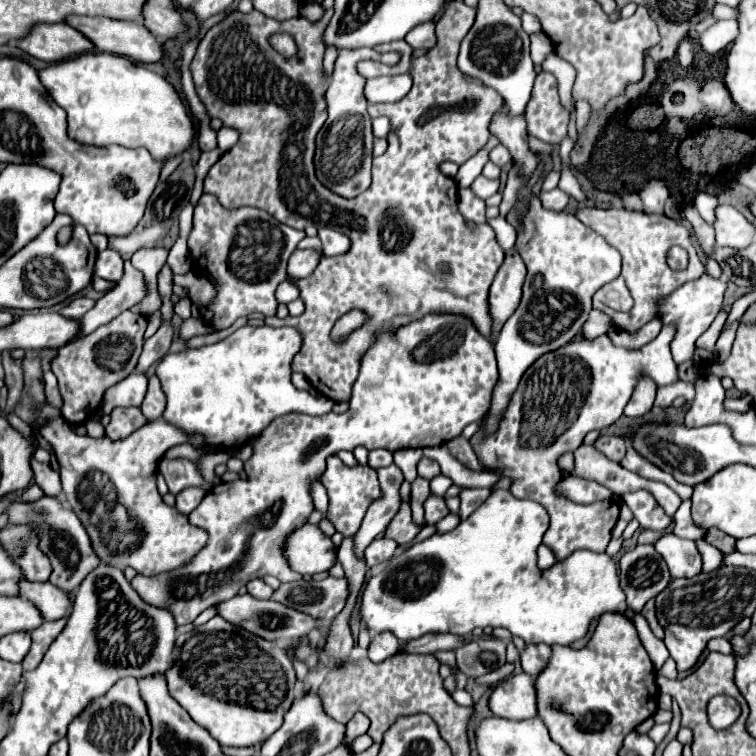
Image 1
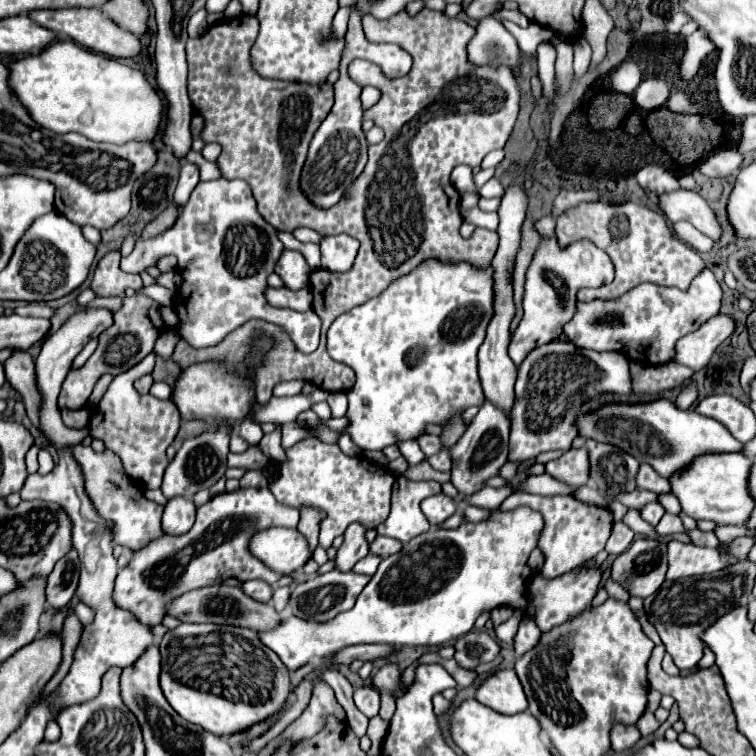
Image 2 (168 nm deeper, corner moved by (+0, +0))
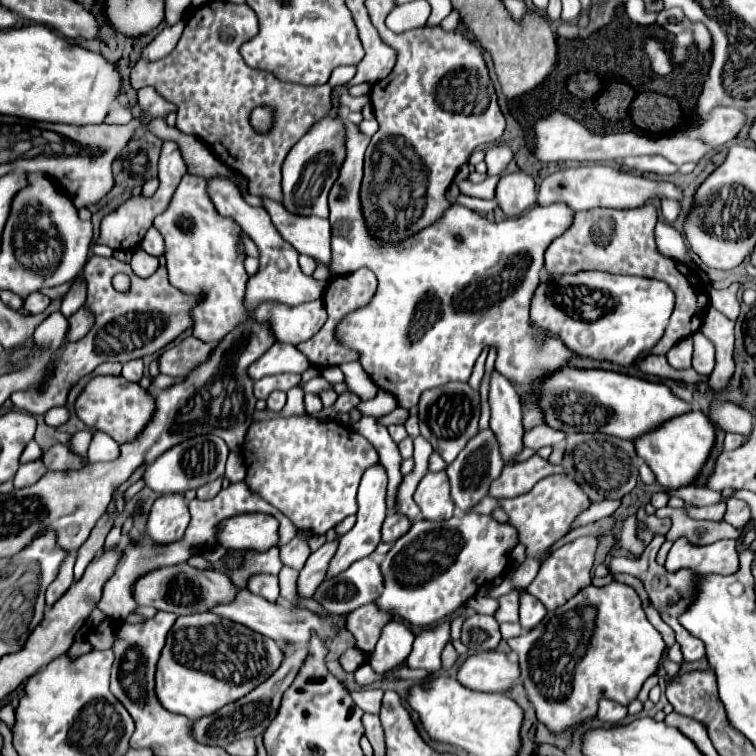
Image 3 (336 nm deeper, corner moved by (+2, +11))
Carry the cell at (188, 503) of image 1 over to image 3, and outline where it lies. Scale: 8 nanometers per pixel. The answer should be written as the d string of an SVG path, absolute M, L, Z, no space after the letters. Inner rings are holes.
M182 493L162 495L154 501L148 515L148 535L154 543L166 545L178 541L190 523L188 503Z

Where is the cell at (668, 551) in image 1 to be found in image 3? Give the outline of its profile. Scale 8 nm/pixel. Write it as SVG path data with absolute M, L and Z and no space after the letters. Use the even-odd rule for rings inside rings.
M680 537L674 541L664 567L672 573L682 567L692 569L696 573L718 573L718 575L730 575L738 571L738 551L736 551L736 539L722 539L704 547L690 545L686 537Z

